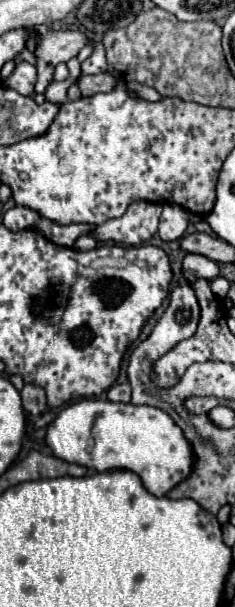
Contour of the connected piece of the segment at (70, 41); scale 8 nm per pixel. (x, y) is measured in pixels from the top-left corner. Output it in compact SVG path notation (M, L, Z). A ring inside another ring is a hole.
M48 31L46 35L40 37L38 47L36 47L36 57L38 57L38 83L36 83L36 93L44 93L46 87L52 83L52 73L54 73L58 63L66 63L72 57L80 53L82 47L86 47L90 39L82 31Z

